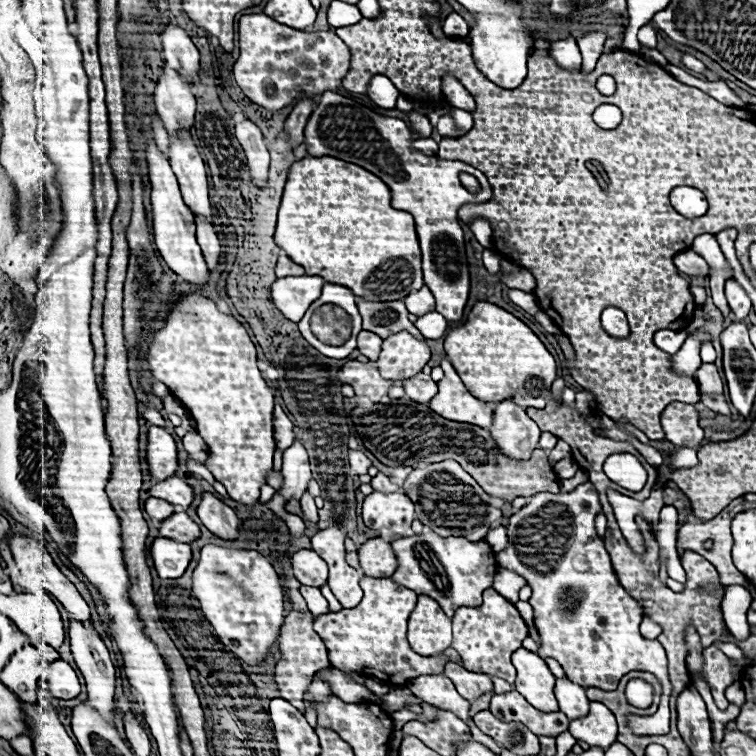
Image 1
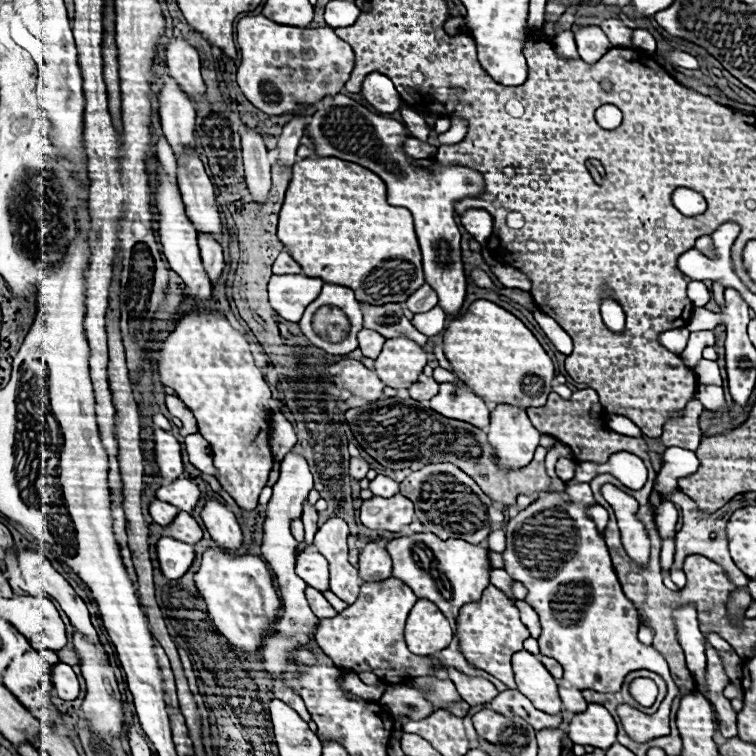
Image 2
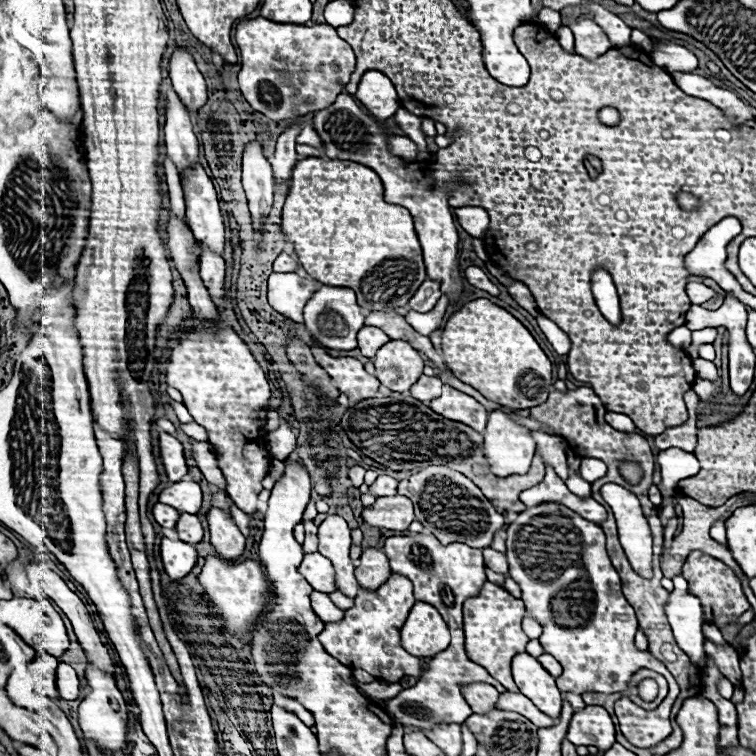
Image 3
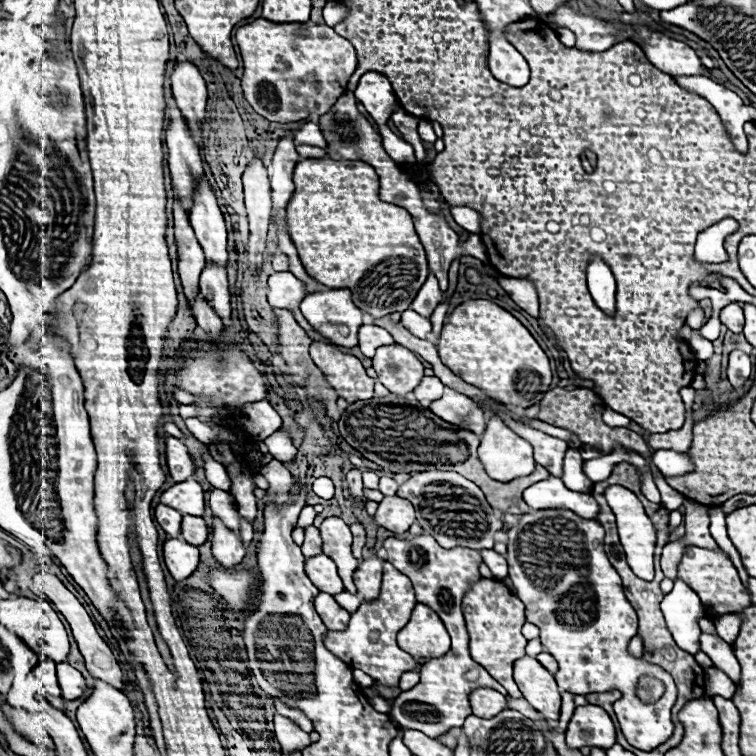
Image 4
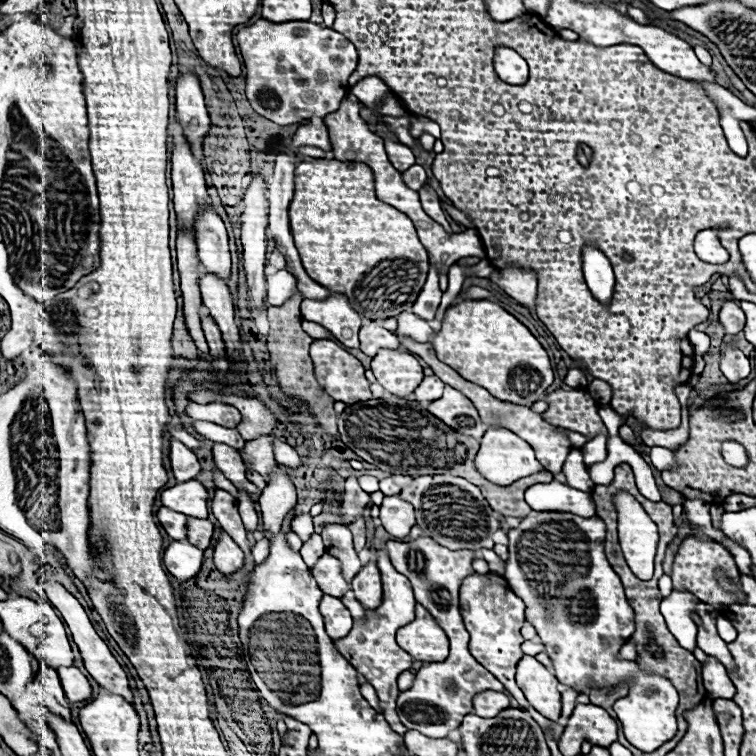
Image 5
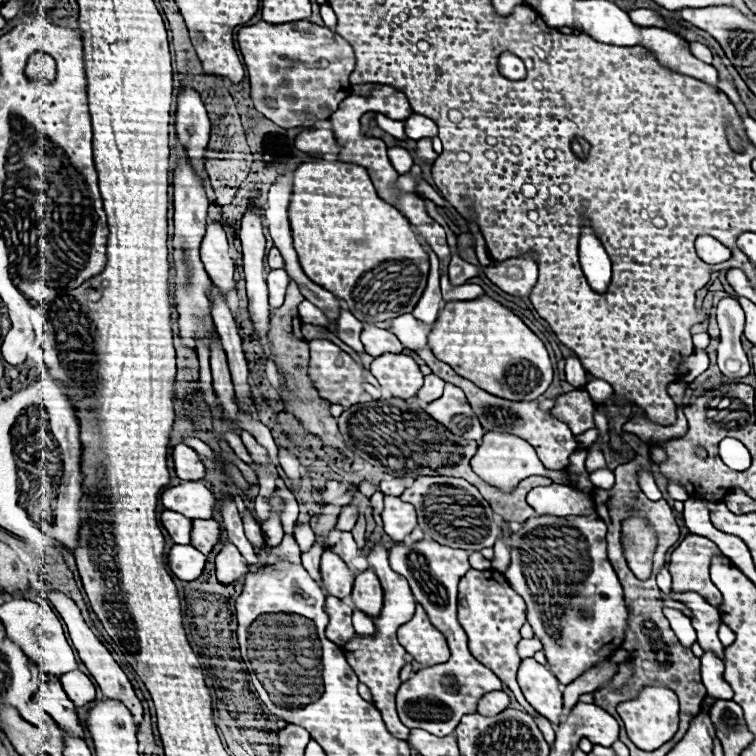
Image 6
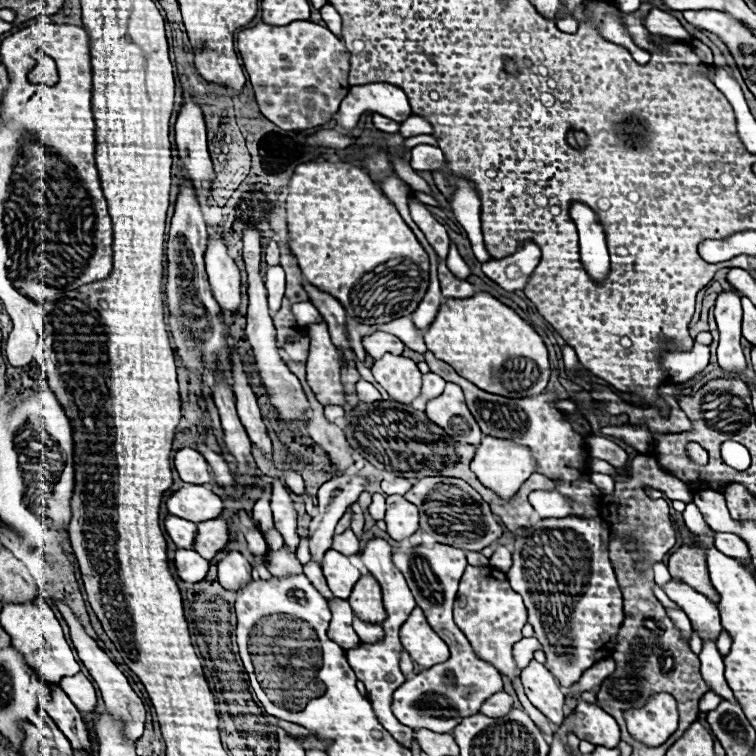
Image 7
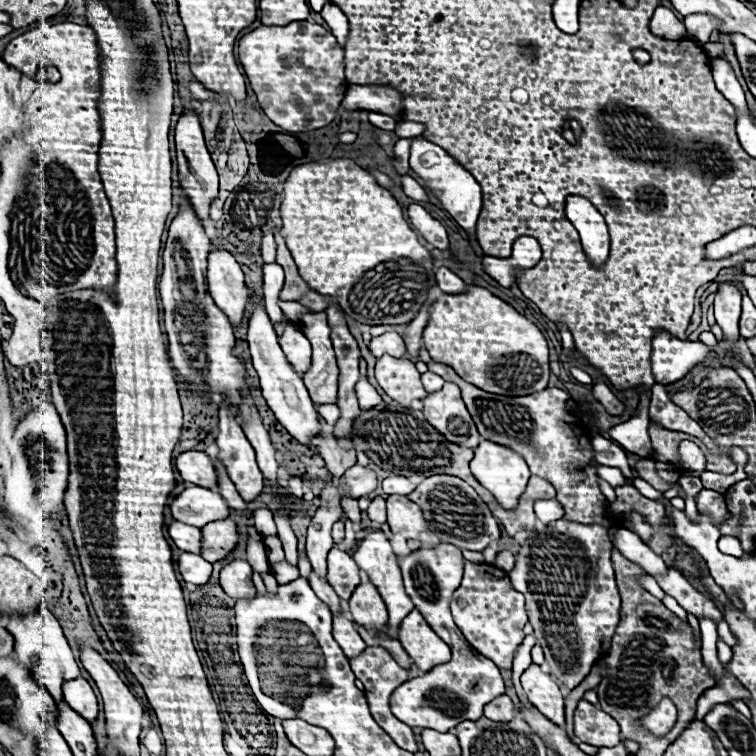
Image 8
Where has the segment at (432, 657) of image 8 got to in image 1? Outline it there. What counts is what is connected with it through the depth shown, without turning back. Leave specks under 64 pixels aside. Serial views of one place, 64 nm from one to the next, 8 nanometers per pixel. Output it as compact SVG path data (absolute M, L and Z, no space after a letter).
M418 596L418 606L408 620L408 642L420 656L442 654L452 644L452 622L430 596Z

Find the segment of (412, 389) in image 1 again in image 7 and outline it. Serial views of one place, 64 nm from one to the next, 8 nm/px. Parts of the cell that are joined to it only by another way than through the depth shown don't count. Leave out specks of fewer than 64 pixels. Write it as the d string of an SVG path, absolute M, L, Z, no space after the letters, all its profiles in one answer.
M428 372L428 374L424 374L422 376L424 378L424 384L422 384L422 398L424 400L432 400L432 398L438 398L440 394L442 394L442 390L444 390L444 380L440 378L440 376L436 376L436 374L432 374L432 372Z

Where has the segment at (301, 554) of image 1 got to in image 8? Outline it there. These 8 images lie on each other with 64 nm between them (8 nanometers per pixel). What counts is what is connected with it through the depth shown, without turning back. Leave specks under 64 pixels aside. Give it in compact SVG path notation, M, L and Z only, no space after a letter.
M332 548L328 552L328 572L326 578L334 592L342 598L348 600L354 592L354 588L360 584L360 568L352 560L350 554L346 554L340 548Z

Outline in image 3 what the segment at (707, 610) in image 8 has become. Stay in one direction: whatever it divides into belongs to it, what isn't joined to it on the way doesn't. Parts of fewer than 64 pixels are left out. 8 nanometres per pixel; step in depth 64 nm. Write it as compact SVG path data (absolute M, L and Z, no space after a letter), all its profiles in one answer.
M710 640L704 642L704 650L708 656L714 658L714 662L718 662L718 668L720 672L734 684L734 686L740 686L740 656L738 652L726 644L726 646L718 646L718 644L712 644Z

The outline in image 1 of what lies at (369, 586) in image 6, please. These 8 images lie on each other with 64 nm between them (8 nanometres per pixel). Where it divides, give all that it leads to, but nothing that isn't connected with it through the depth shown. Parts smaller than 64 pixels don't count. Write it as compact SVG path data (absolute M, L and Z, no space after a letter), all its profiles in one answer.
M370 538L368 542L364 542L358 550L358 556L366 576L390 578L392 572L396 572L398 568L398 560L396 554L392 552L390 542L382 538Z

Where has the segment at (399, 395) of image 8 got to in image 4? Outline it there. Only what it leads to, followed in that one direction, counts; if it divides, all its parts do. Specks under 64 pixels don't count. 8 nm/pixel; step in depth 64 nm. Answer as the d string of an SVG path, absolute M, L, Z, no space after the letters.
M400 344L378 348L372 360L378 382L382 382L396 396L412 392L424 376L424 366L418 356Z

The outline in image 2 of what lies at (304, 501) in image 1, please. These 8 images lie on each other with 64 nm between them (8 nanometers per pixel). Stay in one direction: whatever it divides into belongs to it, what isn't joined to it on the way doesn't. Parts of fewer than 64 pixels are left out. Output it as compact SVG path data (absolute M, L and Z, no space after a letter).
M308 500L304 502L302 522L304 522L304 528L306 528L306 542L312 544L312 538L314 538L314 534L316 534L316 530L318 530L318 526L316 526L316 522L318 522L318 512L316 512L316 508L314 508Z

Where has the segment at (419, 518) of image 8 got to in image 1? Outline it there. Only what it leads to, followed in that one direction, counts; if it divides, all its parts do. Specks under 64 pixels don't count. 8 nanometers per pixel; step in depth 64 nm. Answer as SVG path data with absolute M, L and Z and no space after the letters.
M372 492L364 498L362 520L372 530L380 530L386 526L398 536L404 536L404 532L415 519L414 504L402 492Z

